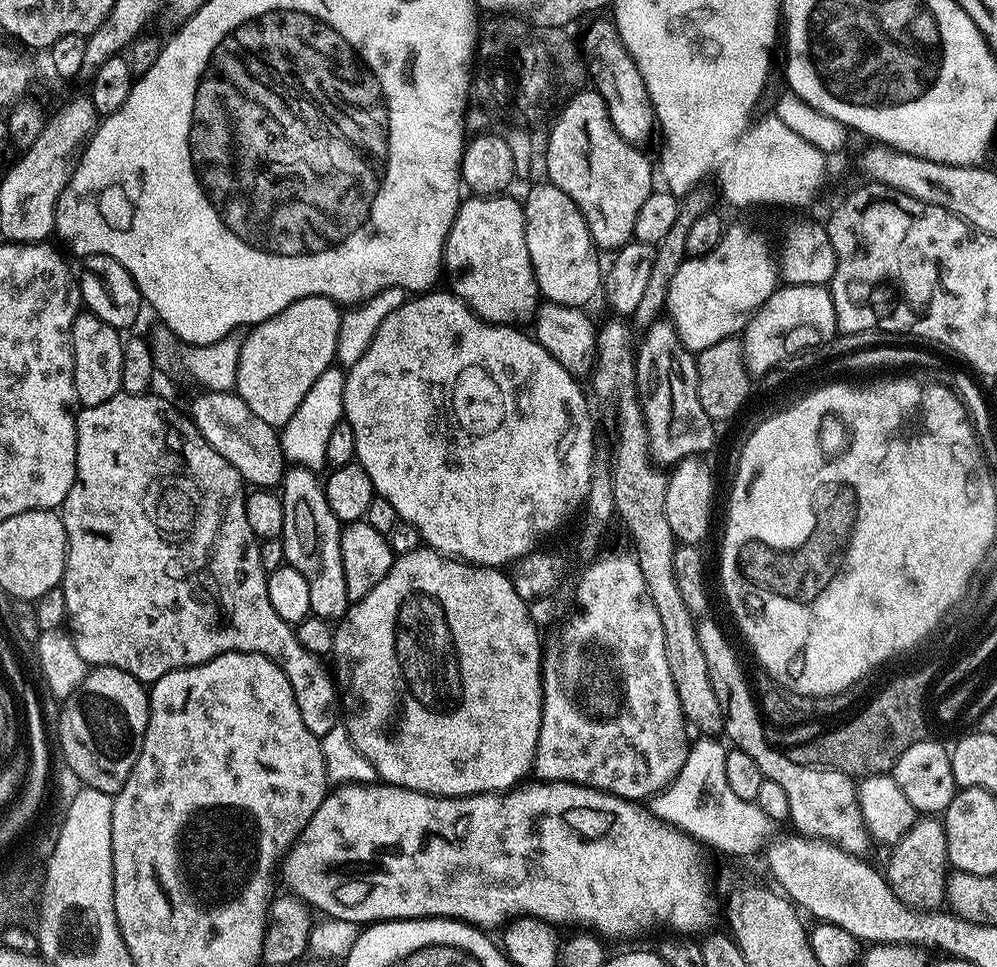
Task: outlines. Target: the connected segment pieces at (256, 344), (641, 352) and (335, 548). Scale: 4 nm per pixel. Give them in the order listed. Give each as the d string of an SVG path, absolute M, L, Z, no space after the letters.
M307 296L295 300L274 318L251 327L250 334L243 337L234 388L237 395L243 398L262 422L266 422L274 429L283 429L298 410L312 384L335 363L341 315L339 305L328 296Z
M659 318L649 326L649 328L643 333L644 341L639 341L638 351L636 353L636 391L640 398L640 405L644 411L644 421L648 427L648 437L650 438L650 446L652 450L652 457L656 462L662 466L675 466L682 460L686 460L695 457L697 454L704 454L700 452L708 452L712 448L712 443L716 440L717 425L710 417L707 416L706 411L702 410L702 405L698 400L698 380L699 374L696 372L696 356L690 349L684 345L682 338L678 334L678 330L675 325L672 324L671 319Z
M291 465L284 471L280 483L283 502L284 558L287 565L298 570L309 586L311 613L334 622L348 611L345 570L341 556L341 521L330 510L319 476L313 469Z

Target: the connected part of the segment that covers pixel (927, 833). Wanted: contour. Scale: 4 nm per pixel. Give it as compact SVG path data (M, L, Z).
M917 818L914 826L891 849L892 857L886 867L886 879L894 894L906 906L921 912L939 909L945 903L950 865L946 830L940 818Z

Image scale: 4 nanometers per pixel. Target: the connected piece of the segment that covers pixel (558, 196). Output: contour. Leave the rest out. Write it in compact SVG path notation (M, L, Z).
M543 182L544 184L536 184L528 192L528 197L523 197L522 203L524 206L524 229L526 230L526 250L530 250L530 262L532 263L532 269L536 275L536 281L540 287L541 297L545 301L561 304L562 306L574 306L575 308L584 308L588 306L588 303L595 298L596 292L601 291L602 288L602 264L600 268L600 260L596 255L598 255L598 249L595 244L592 242L592 235L590 230L586 226L584 221L583 214L578 210L575 200L572 200L568 197L566 193L562 190L558 190L558 186L554 186L550 182Z

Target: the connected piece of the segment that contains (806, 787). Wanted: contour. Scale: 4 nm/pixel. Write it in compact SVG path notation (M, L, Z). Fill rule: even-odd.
M705 619L699 625L702 651L706 654L706 666L710 666L710 682L714 685L714 694L718 697L718 706L722 706L725 737L732 739L732 748L741 748L754 763L766 780L778 782L786 799L790 802L788 820L795 831L802 836L811 836L817 840L827 840L836 844L845 852L864 854L870 845L867 828L861 816L860 804L856 798L857 781L853 777L835 772L829 768L811 768L798 766L789 757L787 751L768 741L764 729L761 709L757 701L752 700L752 688L748 685L748 676L740 665L740 656L736 648L724 637L724 632L714 621Z

